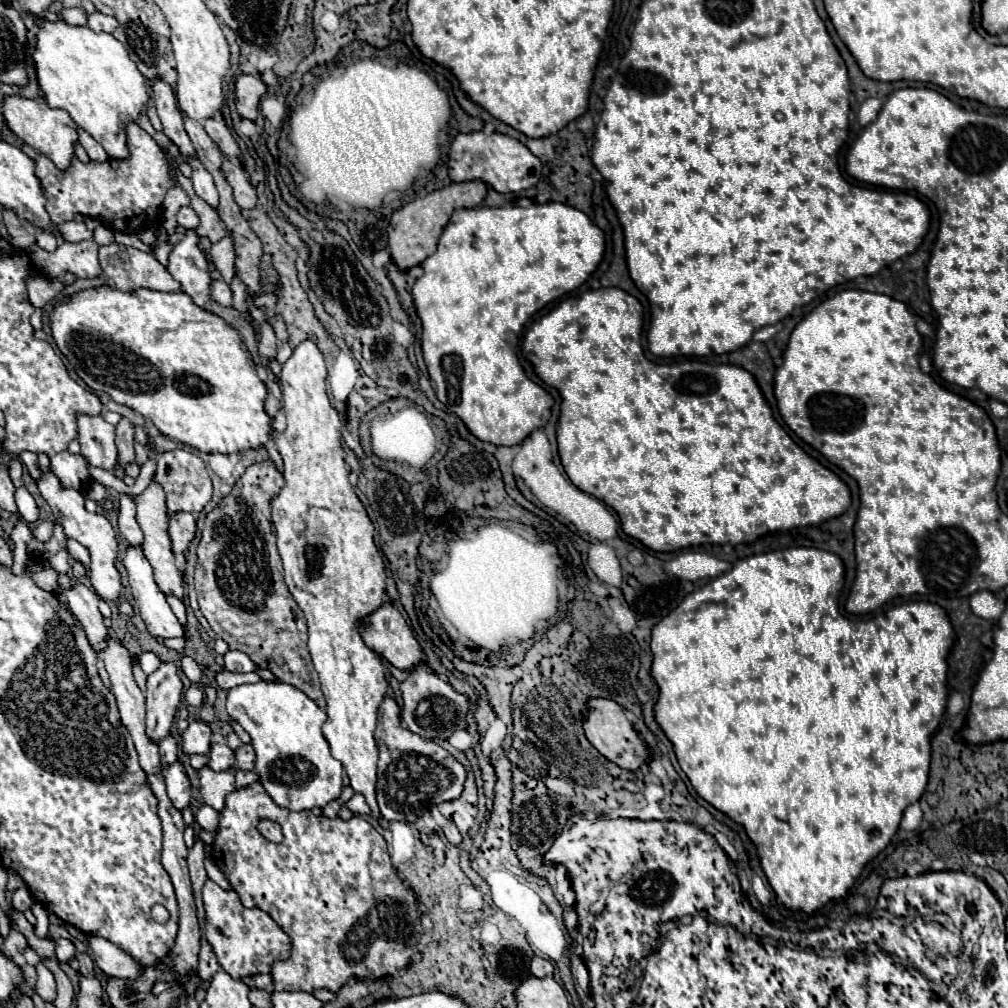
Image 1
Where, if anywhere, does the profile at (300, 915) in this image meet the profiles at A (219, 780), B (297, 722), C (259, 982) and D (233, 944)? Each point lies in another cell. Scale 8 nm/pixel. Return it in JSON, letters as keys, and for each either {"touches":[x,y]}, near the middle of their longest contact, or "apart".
{"A":{"touches":[225,800]},"B":{"touches":[275,802]},"C":{"touches":[273,980]},"D":{"touches":[273,920]}}

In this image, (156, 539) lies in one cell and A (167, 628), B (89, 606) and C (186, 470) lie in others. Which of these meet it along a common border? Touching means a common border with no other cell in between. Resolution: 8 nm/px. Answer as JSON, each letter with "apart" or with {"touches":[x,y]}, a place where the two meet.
{"A":{"touches":[152,572]},"B":"apart","C":{"touches":[164,496]}}

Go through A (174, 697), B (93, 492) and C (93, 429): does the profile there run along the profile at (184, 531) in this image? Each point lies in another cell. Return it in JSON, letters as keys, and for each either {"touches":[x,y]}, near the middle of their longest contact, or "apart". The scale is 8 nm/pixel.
{"A":"apart","B":"apart","C":"apart"}

